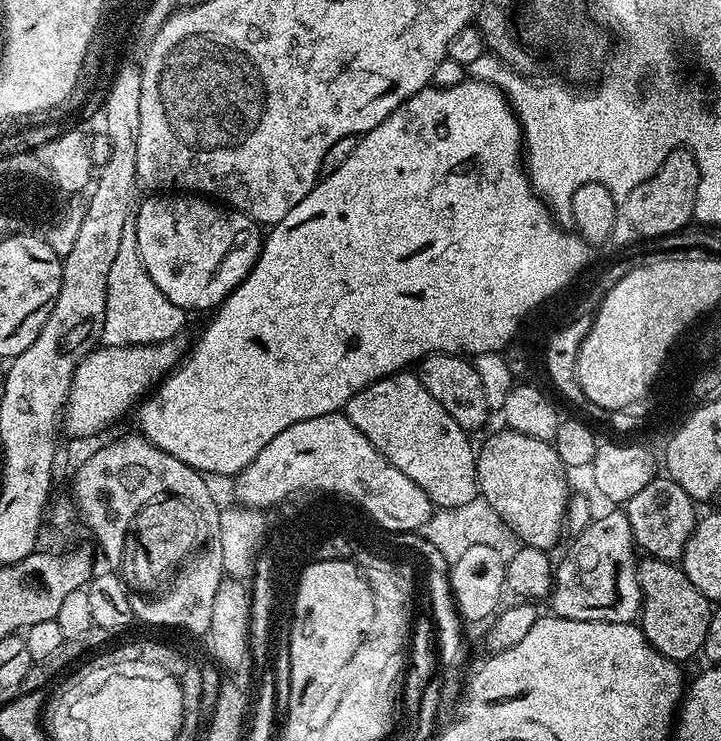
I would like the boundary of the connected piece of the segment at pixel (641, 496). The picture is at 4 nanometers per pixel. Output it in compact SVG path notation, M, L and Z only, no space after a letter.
M658 474L646 482L643 490L638 490L626 505L630 528L636 539L637 549L653 560L679 561L686 550L686 542L694 530L698 519L697 505L667 474Z

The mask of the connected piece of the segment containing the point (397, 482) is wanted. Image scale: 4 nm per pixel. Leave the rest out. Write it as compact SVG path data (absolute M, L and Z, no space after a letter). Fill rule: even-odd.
M340 412L306 418L306 422L286 426L286 430L271 440L250 466L240 471L234 484L235 503L248 510L265 510L271 504L283 505L287 494L301 485L339 489L362 500L364 496L404 496L404 500L418 500L416 496L421 491L422 496L428 496L422 486L410 482L410 478L391 464ZM398 486L404 486L404 490Z

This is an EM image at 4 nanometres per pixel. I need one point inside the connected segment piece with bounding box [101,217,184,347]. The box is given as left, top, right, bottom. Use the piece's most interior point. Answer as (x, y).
(137, 312)

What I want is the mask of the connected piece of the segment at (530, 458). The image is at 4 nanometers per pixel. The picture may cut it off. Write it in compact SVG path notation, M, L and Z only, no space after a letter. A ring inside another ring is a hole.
M511 430L496 432L484 440L484 445L479 445L476 453L476 487L482 500L498 512L498 515L521 545L529 548L542 548L552 550L560 540L560 532L565 531L564 515L568 509L569 469L564 467L562 458L558 458L555 443L530 438L530 434L518 434Z

